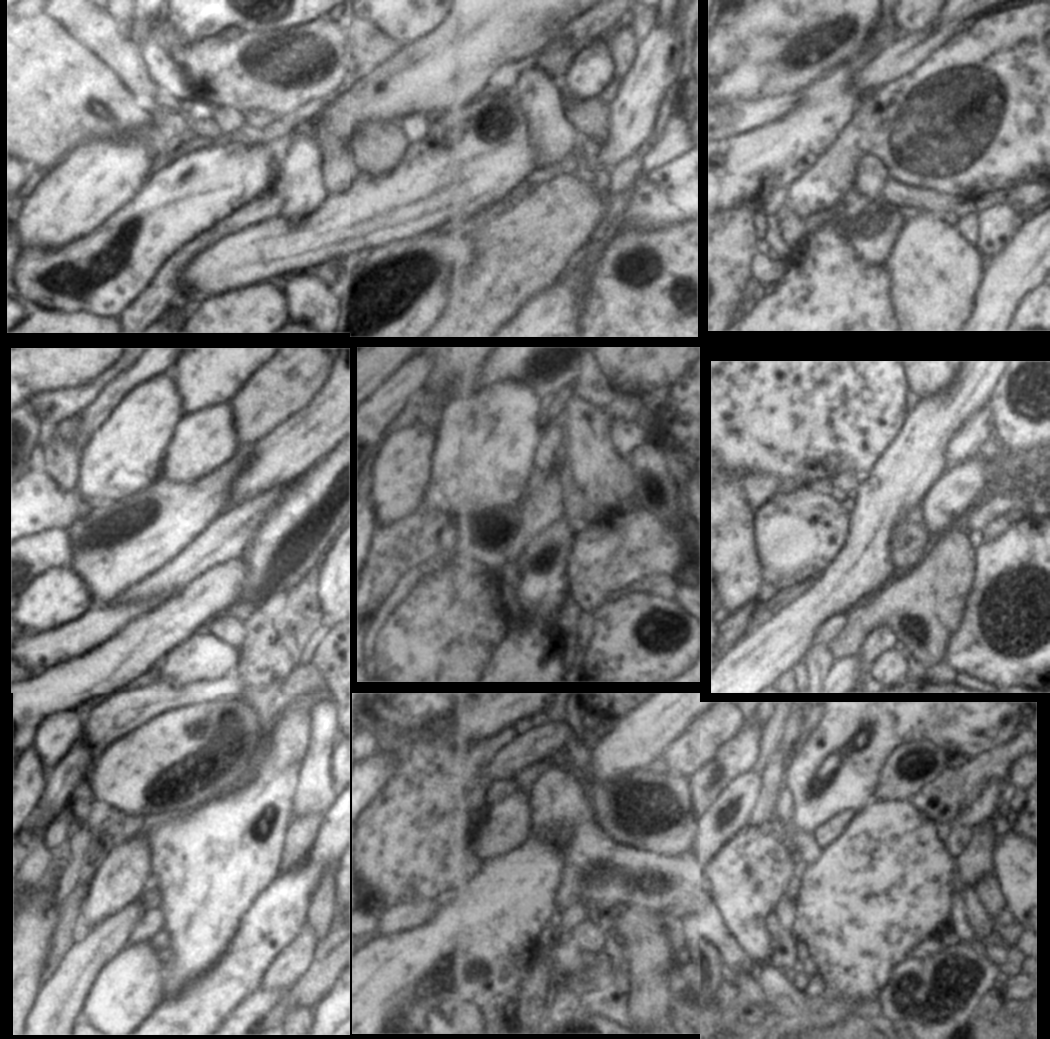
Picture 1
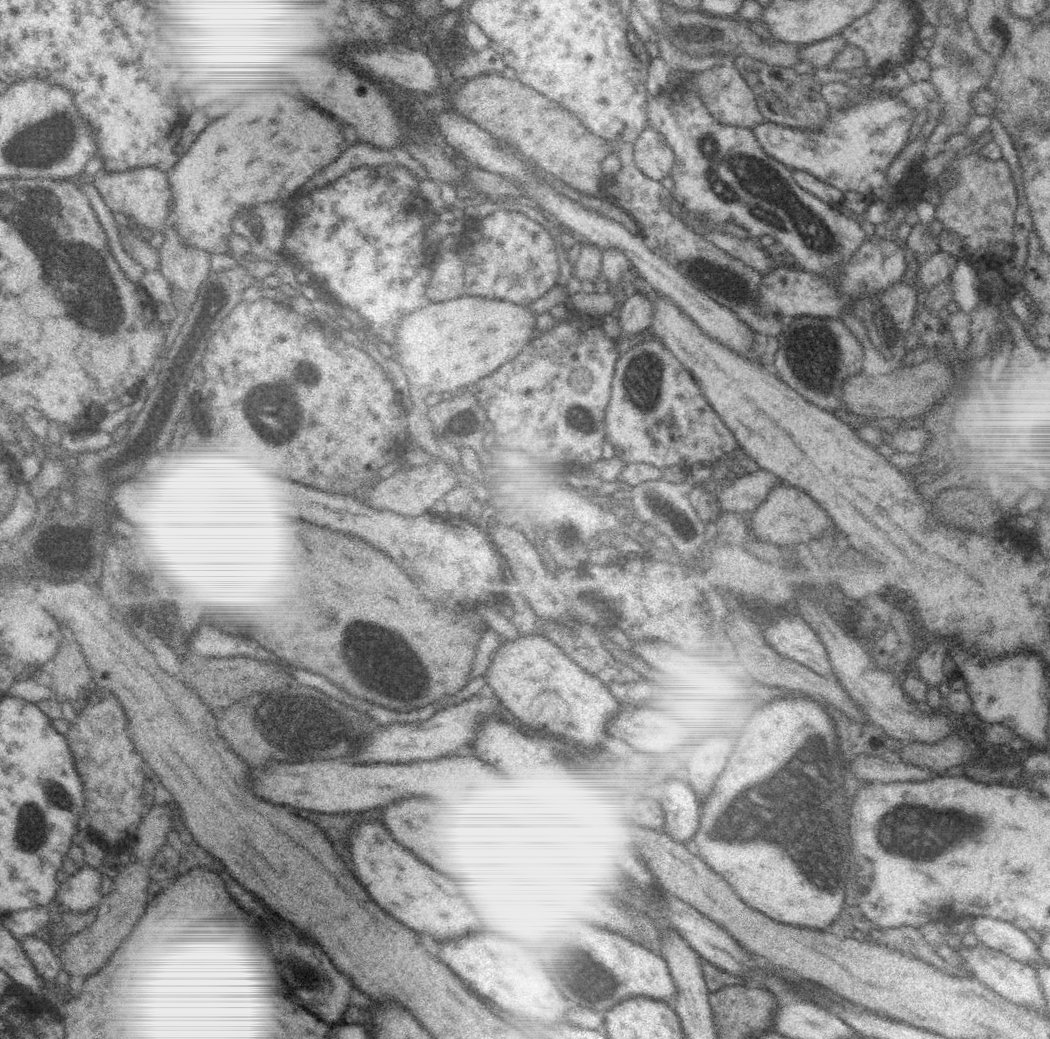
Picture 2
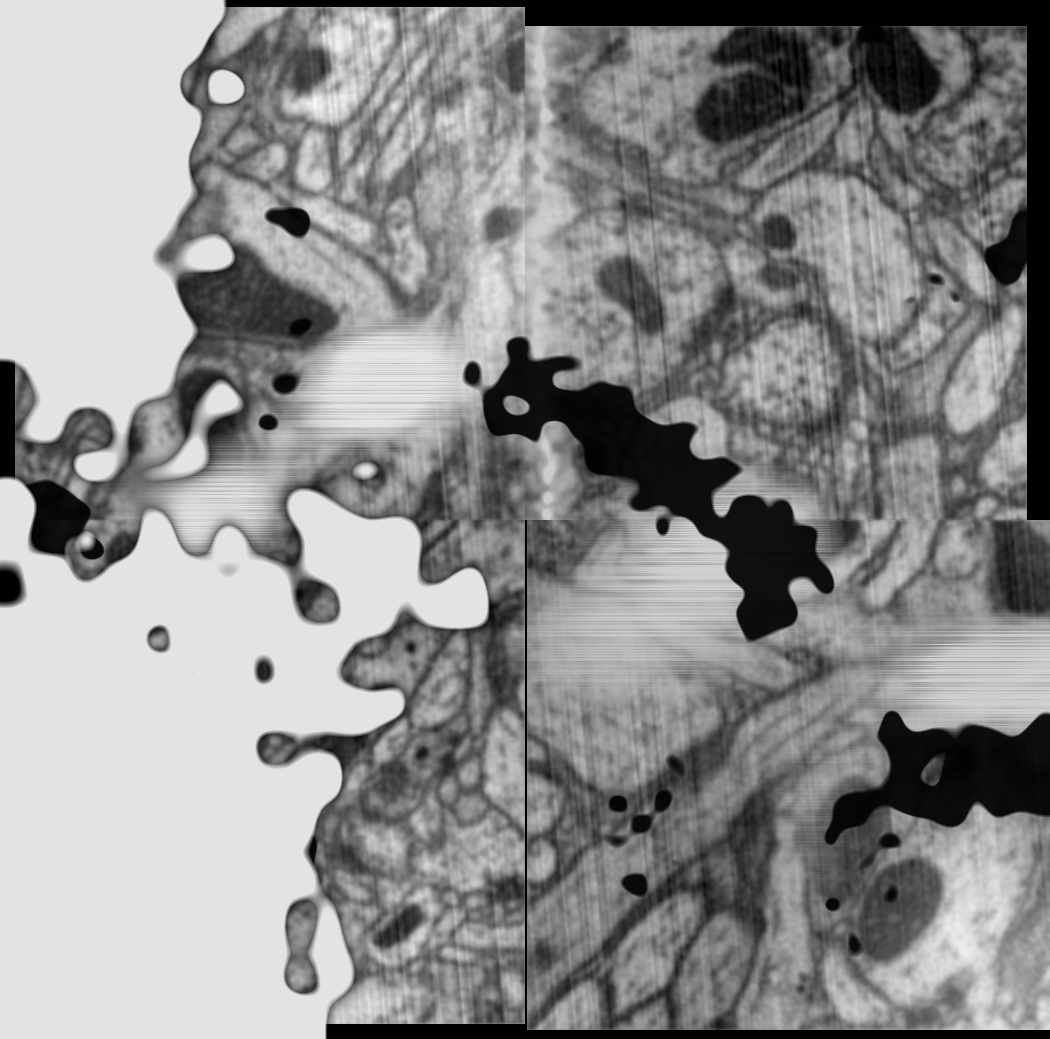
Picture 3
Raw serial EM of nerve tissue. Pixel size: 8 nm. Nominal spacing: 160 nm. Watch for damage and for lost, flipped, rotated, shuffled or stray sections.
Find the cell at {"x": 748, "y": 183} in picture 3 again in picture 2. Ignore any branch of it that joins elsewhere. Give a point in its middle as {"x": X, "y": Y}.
{"x": 137, "y": 244}

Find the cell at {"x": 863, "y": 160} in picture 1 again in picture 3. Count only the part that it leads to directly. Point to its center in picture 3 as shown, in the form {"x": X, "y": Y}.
{"x": 851, "y": 145}

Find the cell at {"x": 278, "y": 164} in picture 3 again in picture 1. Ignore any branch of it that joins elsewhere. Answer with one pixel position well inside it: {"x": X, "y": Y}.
{"x": 200, "y": 656}

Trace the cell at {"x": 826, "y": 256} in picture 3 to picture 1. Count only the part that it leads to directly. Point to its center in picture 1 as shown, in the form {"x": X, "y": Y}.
{"x": 935, "y": 272}

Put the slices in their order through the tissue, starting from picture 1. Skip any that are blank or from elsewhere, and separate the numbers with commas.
1, 2, 3

